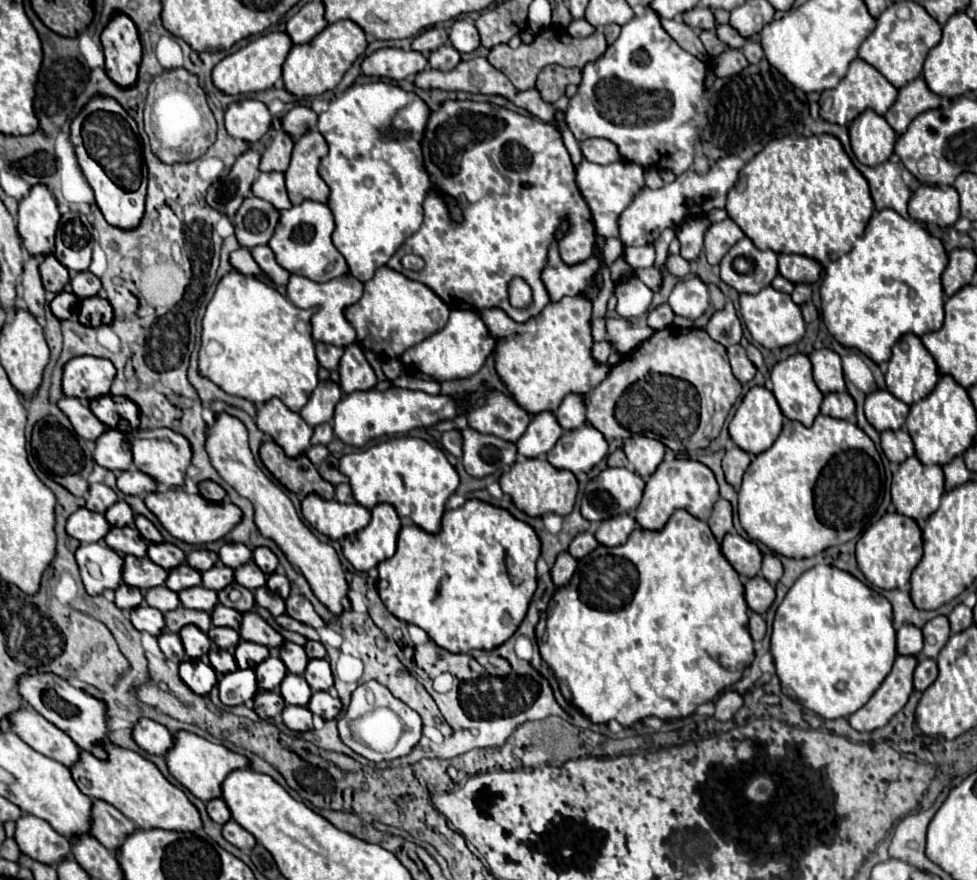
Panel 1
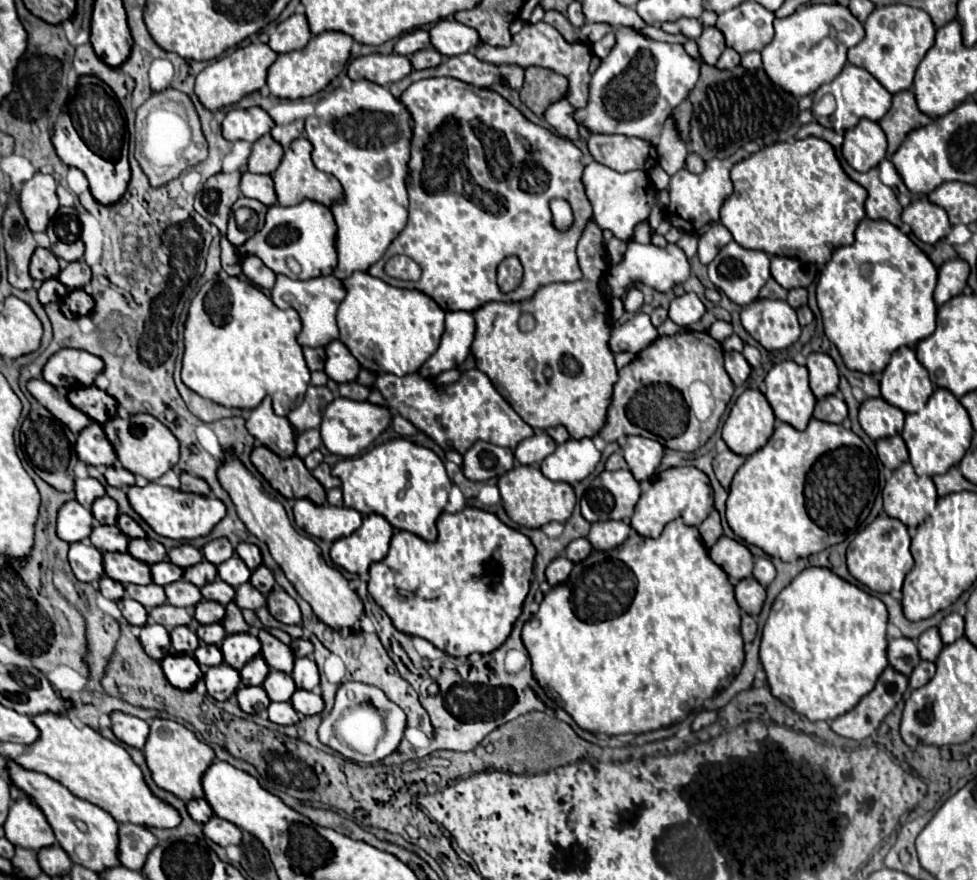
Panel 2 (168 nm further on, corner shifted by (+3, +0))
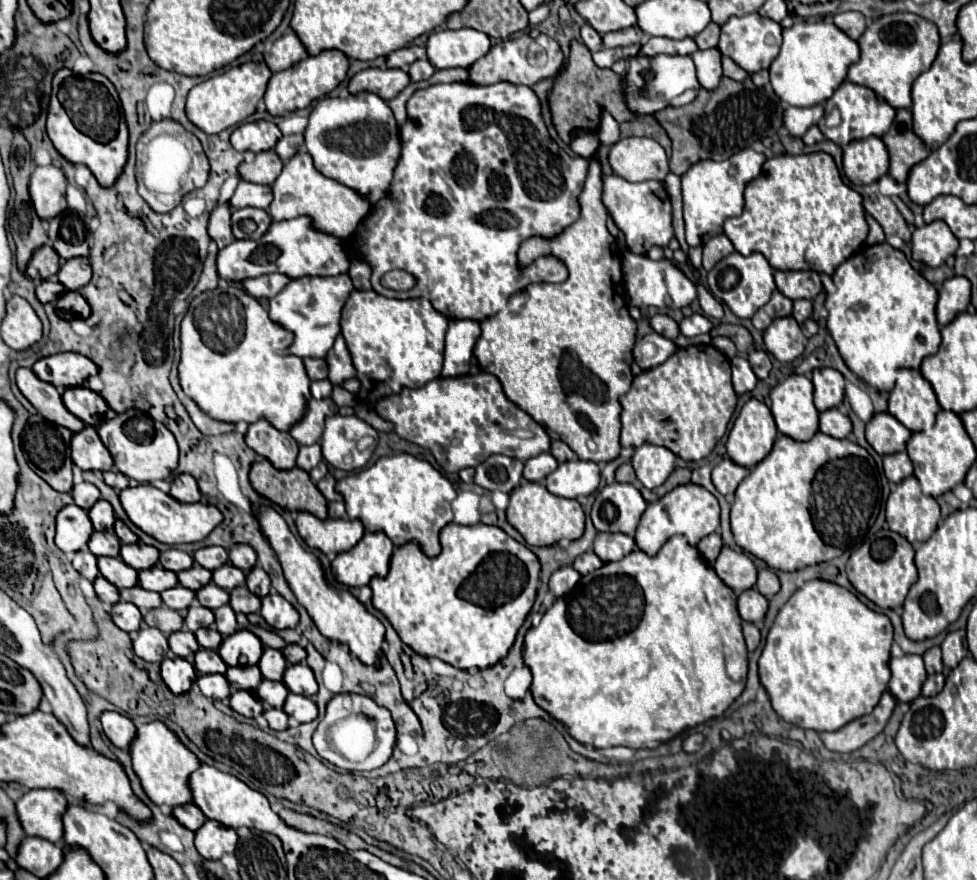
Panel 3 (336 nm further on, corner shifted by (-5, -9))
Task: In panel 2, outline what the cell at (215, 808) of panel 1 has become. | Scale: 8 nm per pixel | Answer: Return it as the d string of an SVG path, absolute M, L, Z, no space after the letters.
M204 798L190 800L190 802L188 802L188 812L190 812L190 816L192 816L196 822L200 822L200 824L208 822L208 818L214 816L214 814L212 814L212 806L208 806L208 802L204 802Z

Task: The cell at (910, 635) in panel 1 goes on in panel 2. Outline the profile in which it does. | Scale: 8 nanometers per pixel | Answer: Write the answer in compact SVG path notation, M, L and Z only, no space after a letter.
M894 638L888 642L888 662L892 668L896 668L898 672L910 676L910 672L916 668L916 664L920 662L918 656L918 648L916 642L910 638Z

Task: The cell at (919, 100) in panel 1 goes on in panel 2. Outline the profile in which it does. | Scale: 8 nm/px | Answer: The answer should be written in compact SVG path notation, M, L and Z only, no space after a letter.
M902 90L902 92L894 94L888 114L878 124L886 132L888 152L894 154L910 130L914 130L918 126L926 126L928 122L932 122L932 118L928 114L920 112L914 92Z

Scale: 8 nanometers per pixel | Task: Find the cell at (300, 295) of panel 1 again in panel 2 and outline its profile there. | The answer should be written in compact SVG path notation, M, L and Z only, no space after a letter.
M278 276L276 286L270 292L272 302L278 308L294 308L302 318L302 332L298 334L298 342L302 346L328 346L328 342L338 340L340 332L336 326L336 308L344 300L344 284L336 276L320 276L312 280L290 280L288 276Z

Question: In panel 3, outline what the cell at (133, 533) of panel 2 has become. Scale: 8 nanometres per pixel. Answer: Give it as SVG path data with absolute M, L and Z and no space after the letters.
M120 519L114 523L114 531L122 543L138 543L138 537Z

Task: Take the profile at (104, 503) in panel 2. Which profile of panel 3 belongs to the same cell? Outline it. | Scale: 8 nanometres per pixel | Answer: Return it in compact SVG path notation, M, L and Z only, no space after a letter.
M98 499L90 507L88 517L90 517L90 521L92 521L92 525L94 525L96 531L108 531L108 529L112 529L112 525L116 521L114 511L112 511L112 507L110 507L110 503L106 499Z

